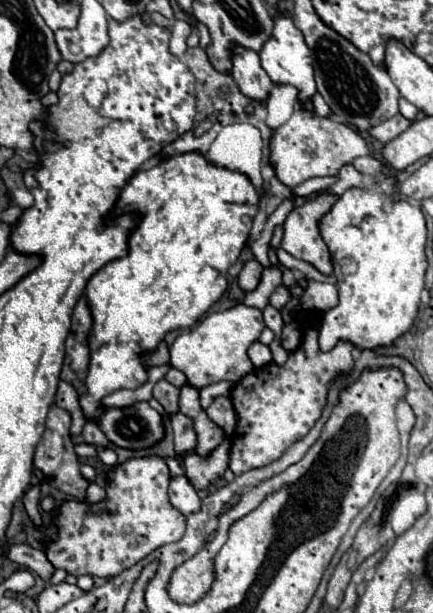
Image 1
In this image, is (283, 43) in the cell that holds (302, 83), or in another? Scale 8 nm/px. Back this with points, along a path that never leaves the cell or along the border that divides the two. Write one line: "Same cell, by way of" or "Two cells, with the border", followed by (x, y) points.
Same cell, by way of (292, 63)

